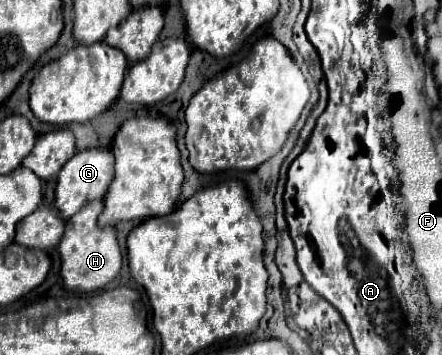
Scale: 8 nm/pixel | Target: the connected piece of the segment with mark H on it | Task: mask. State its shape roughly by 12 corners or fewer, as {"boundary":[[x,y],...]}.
{"boundary":[[101,201],[65,223],[61,281],[97,291],[123,265],[113,227],[97,227]]}

